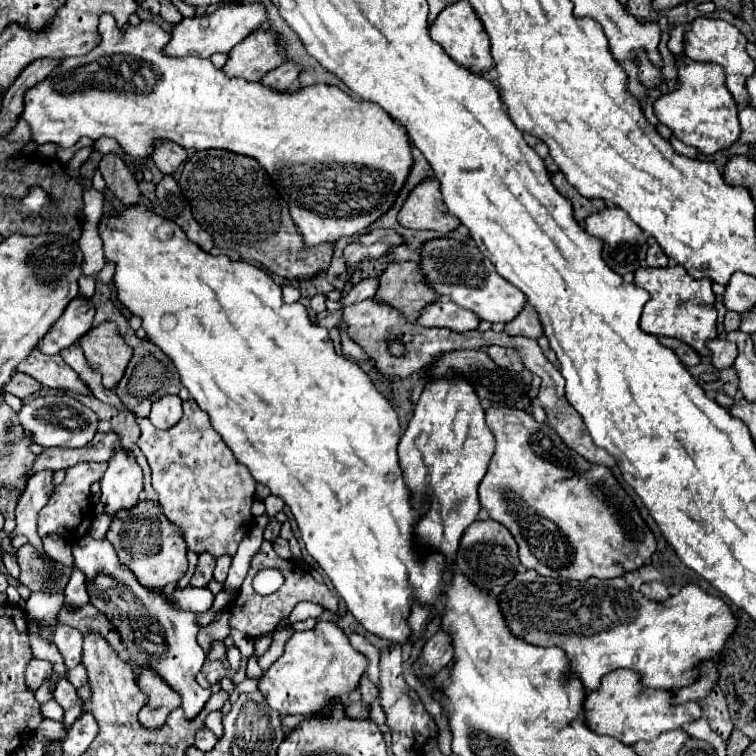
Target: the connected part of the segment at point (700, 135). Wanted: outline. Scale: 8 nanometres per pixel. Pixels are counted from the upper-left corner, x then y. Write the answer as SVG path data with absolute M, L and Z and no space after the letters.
M679 60L679 90L661 96L655 102L655 116L663 122L683 144L697 148L711 156L729 148L739 140L741 126L737 120L737 104L725 86L725 74L719 64L699 64L693 60Z

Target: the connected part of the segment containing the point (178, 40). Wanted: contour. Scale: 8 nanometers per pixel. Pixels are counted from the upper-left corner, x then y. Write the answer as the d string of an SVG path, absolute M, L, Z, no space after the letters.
M259 2L253 4L225 4L219 6L215 12L211 14L203 14L203 16L195 16L195 18L185 18L181 24L175 26L175 30L171 32L171 42L165 48L167 56L197 56L197 58L211 58L211 54L215 52L231 52L231 48L235 44L239 44L243 38L247 38L253 30L257 30L263 22L267 20L267 12L265 6Z

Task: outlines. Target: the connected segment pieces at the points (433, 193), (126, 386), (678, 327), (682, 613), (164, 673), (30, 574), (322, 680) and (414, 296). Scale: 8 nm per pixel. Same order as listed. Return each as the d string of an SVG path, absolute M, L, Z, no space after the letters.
M429 178L409 194L399 212L399 224L413 230L435 230L447 234L457 230L461 222L447 212L447 206L443 206L439 182Z
M97 282L97 290L95 290L91 302L93 302L95 310L97 310L97 314L95 314L95 324L101 324L101 322L105 322L105 320L115 320L117 326L119 326L119 330L121 330L121 334L125 336L127 344L129 344L129 346L133 348L133 352L135 352L133 358L131 358L131 362L129 362L129 366L127 366L127 370L125 370L123 380L121 380L119 386L115 388L115 394L119 396L119 400L123 402L123 406L125 406L127 410L131 410L135 416L141 416L141 418L143 418L143 416L149 414L153 402L161 400L161 398L167 396L167 394L179 394L181 382L179 382L179 372L175 370L173 362L171 362L153 342L149 342L147 338L141 340L141 338L135 336L135 332L133 332L133 330L129 328L129 324L127 324L127 318L125 318L125 316L115 308L115 304L111 302L111 288L109 288L109 284Z
M683 266L665 268L639 268L635 272L635 284L651 294L641 314L641 330L653 336L671 336L689 344L697 354L709 356L705 342L717 336L717 310L711 280L691 278Z
M525 570L515 574L515 578L499 594L499 606L503 616L517 638L531 642L535 646L561 646L567 652L571 670L575 670L587 690L599 688L599 680L619 668L635 670L643 676L647 688L677 690L689 686L699 678L699 664L705 660L719 660L723 656L729 636L737 630L737 616L719 598L701 590L697 584L687 584L679 594L669 596L667 602L655 602L627 586L623 578L597 580L589 578L585 582L545 578L535 570Z
M89 534L79 538L79 542L73 544L73 558L75 568L85 574L91 604L115 624L129 652L131 664L141 668L153 668L173 690L181 694L181 708L185 712L185 718L193 720L211 696L211 690L205 690L195 682L195 676L205 662L205 652L197 644L197 614L169 604L167 598L157 590L143 588L133 572L119 562L111 542L105 538L95 540Z
M25 544L17 550L17 562L21 568L19 582L31 592L43 592L45 588L51 594L59 594L65 590L73 572L73 566L63 566L53 558L41 558L41 554L31 544Z
M317 620L313 630L295 632L285 642L285 652L271 664L269 670L265 670L257 688L267 704L281 716L311 716L321 712L327 700L349 696L349 692L359 686L359 678L365 668L367 658L349 644L347 634L337 624Z
M403 262L403 264L389 264L381 274L381 286L375 294L379 302L391 304L401 314L405 314L407 322L415 322L419 312L431 302L437 302L435 290L427 286L427 278L419 270L419 262Z

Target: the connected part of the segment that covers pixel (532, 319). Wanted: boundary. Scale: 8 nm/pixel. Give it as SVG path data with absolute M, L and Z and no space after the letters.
M525 306L525 310L513 322L505 324L505 332L511 336L527 336L537 340L539 336L543 336L543 326L535 310L531 310L531 306Z

